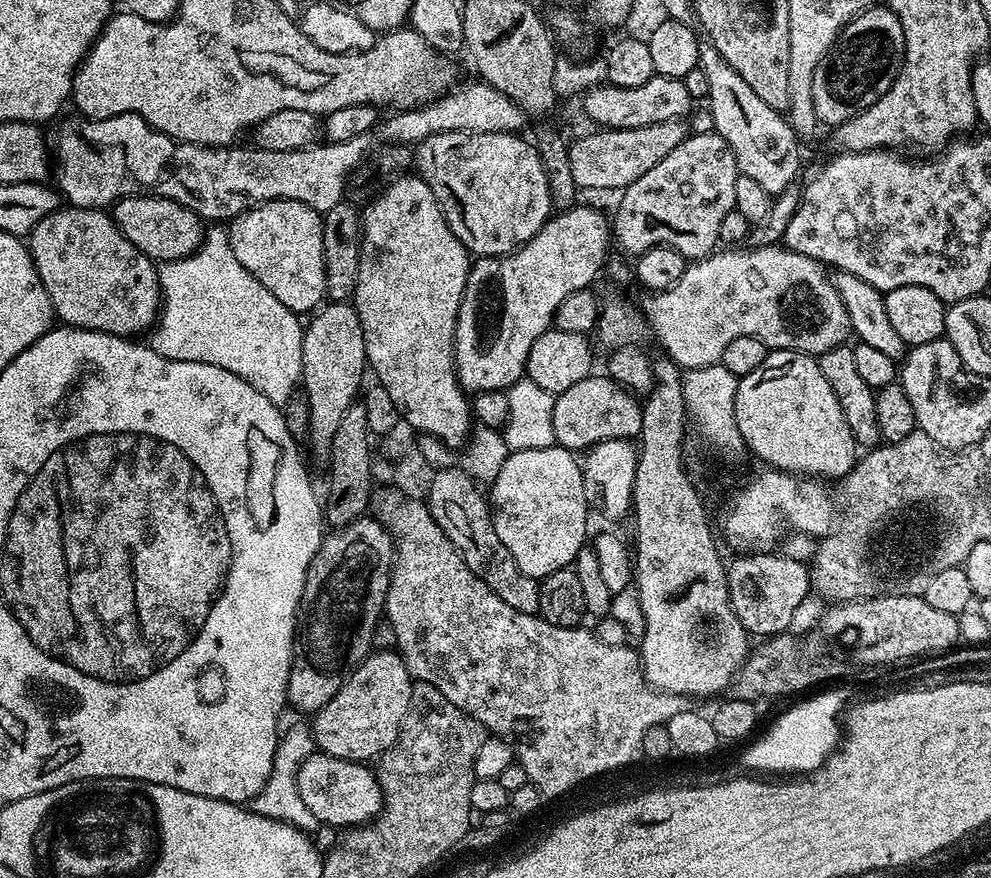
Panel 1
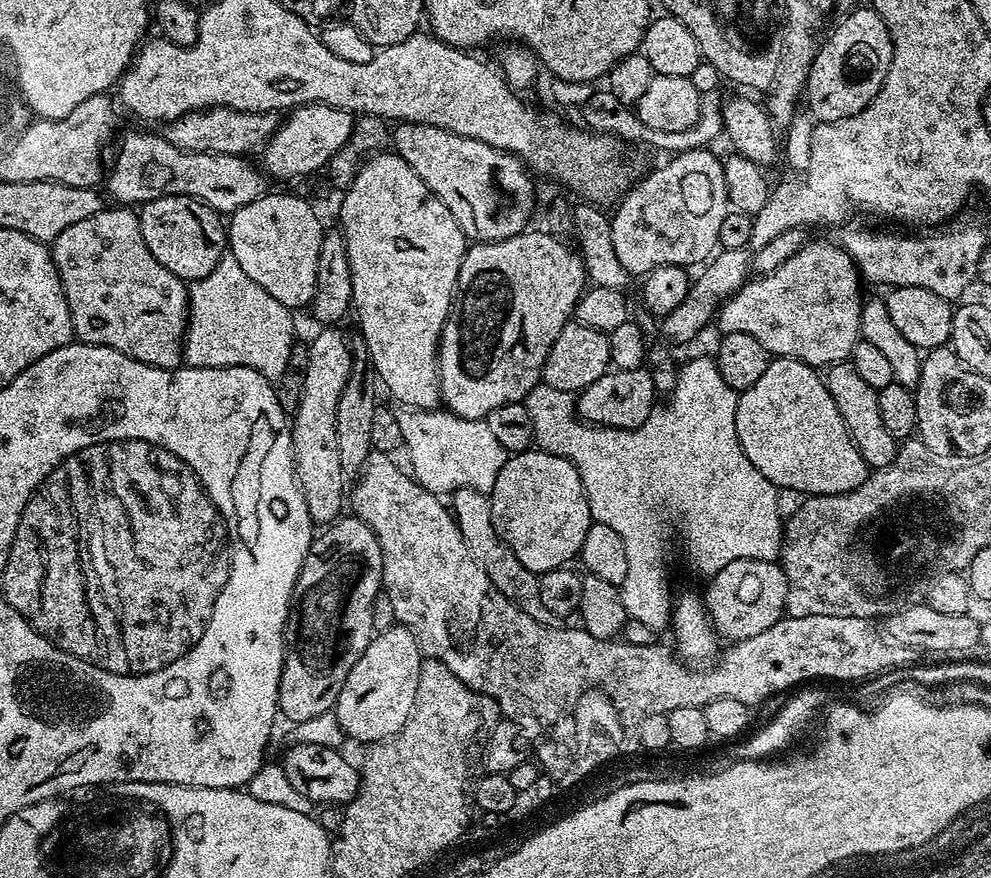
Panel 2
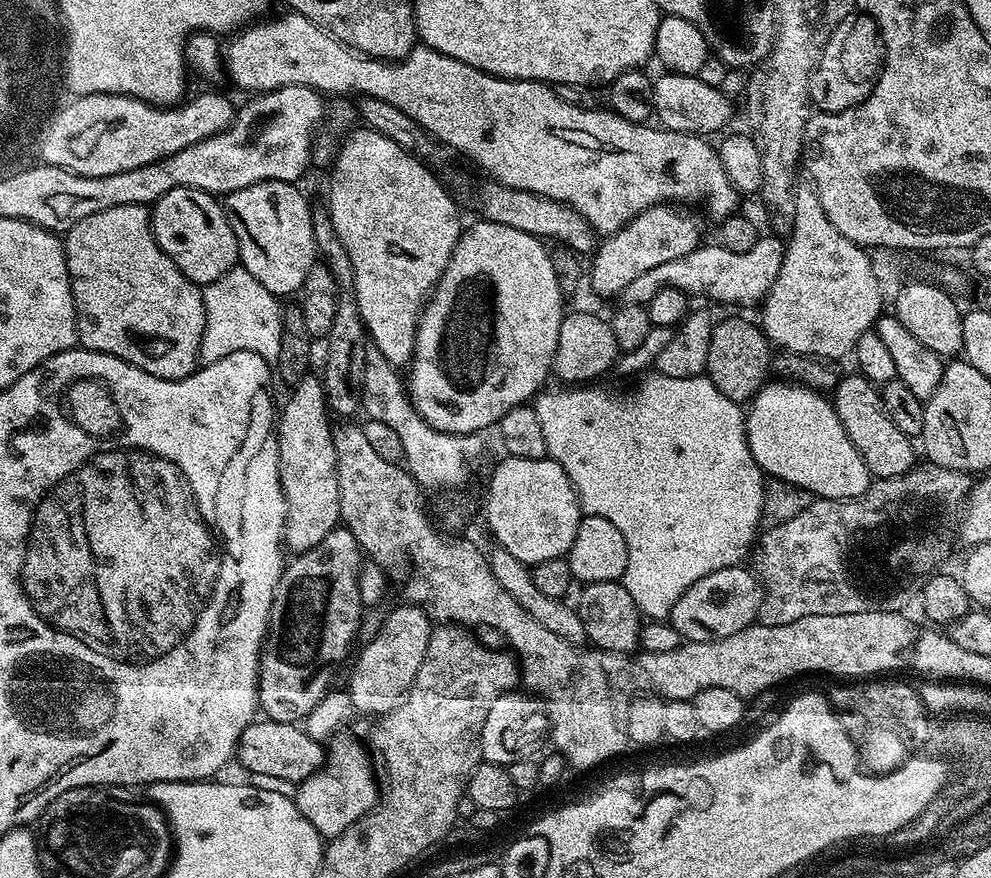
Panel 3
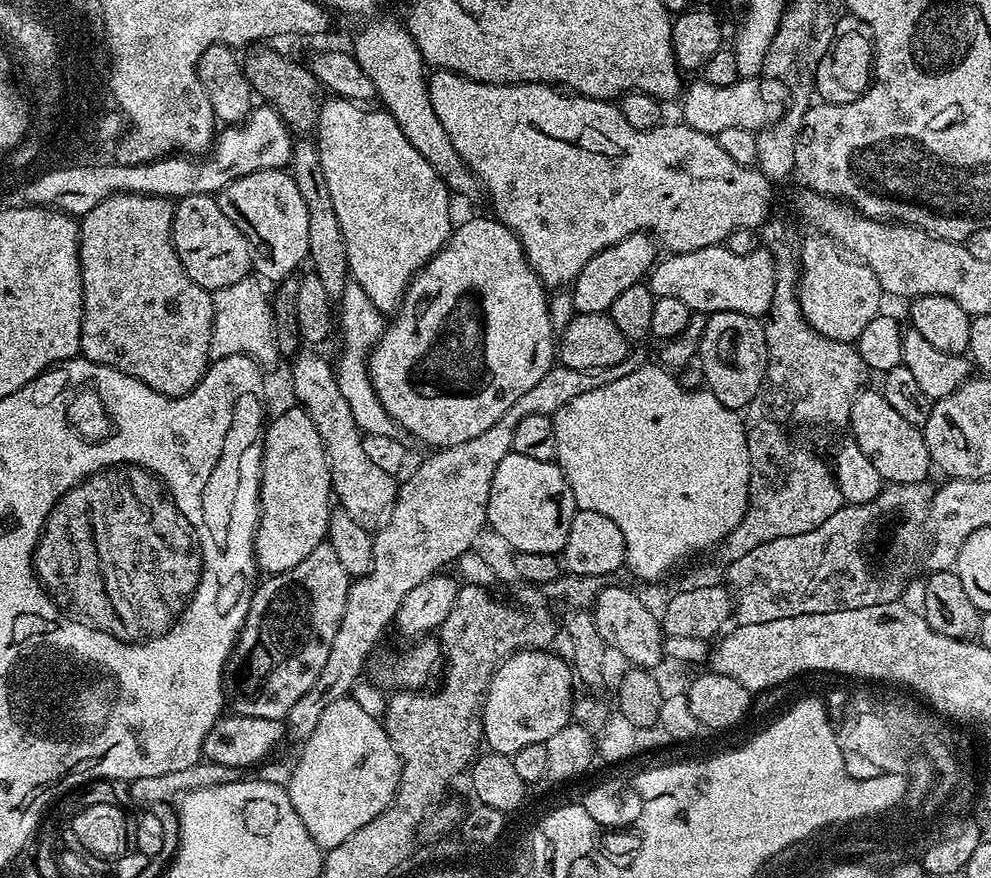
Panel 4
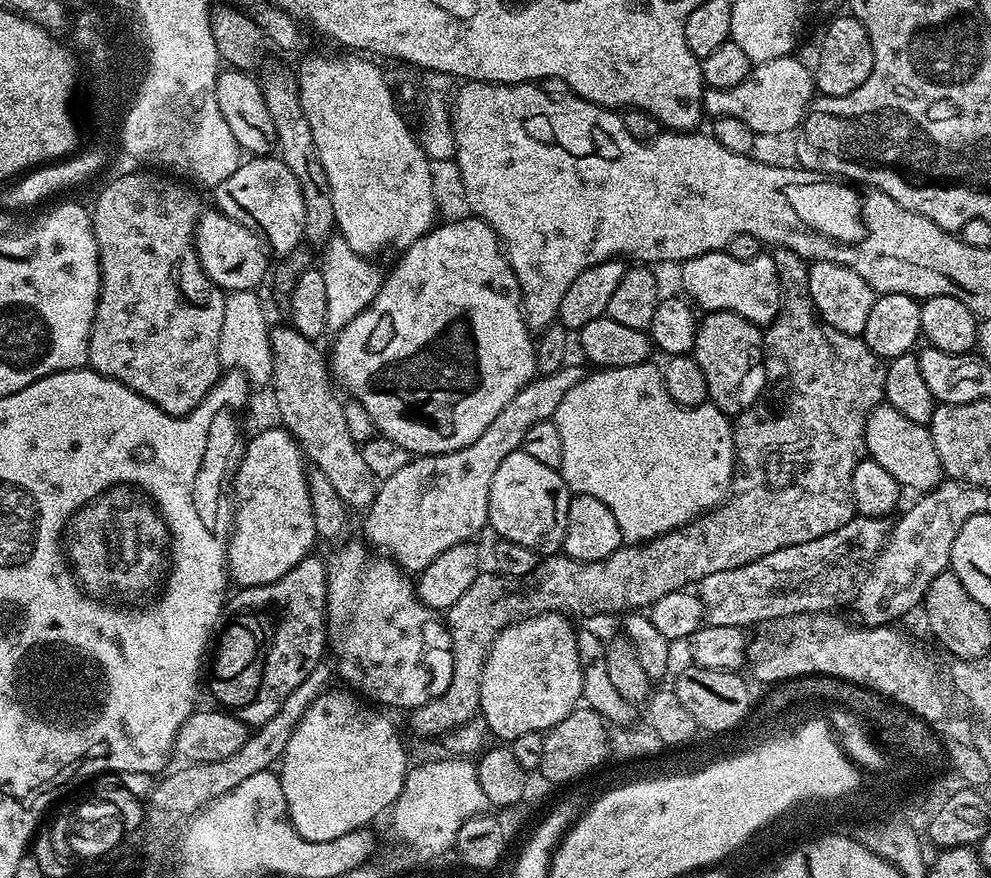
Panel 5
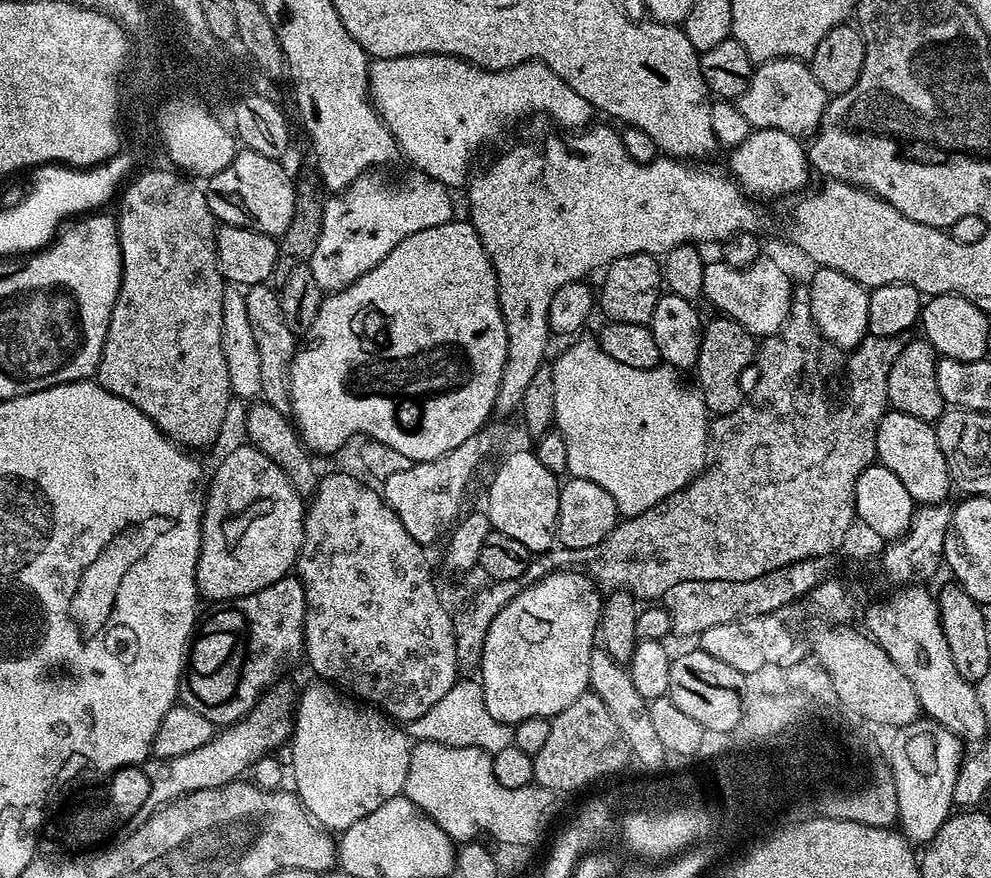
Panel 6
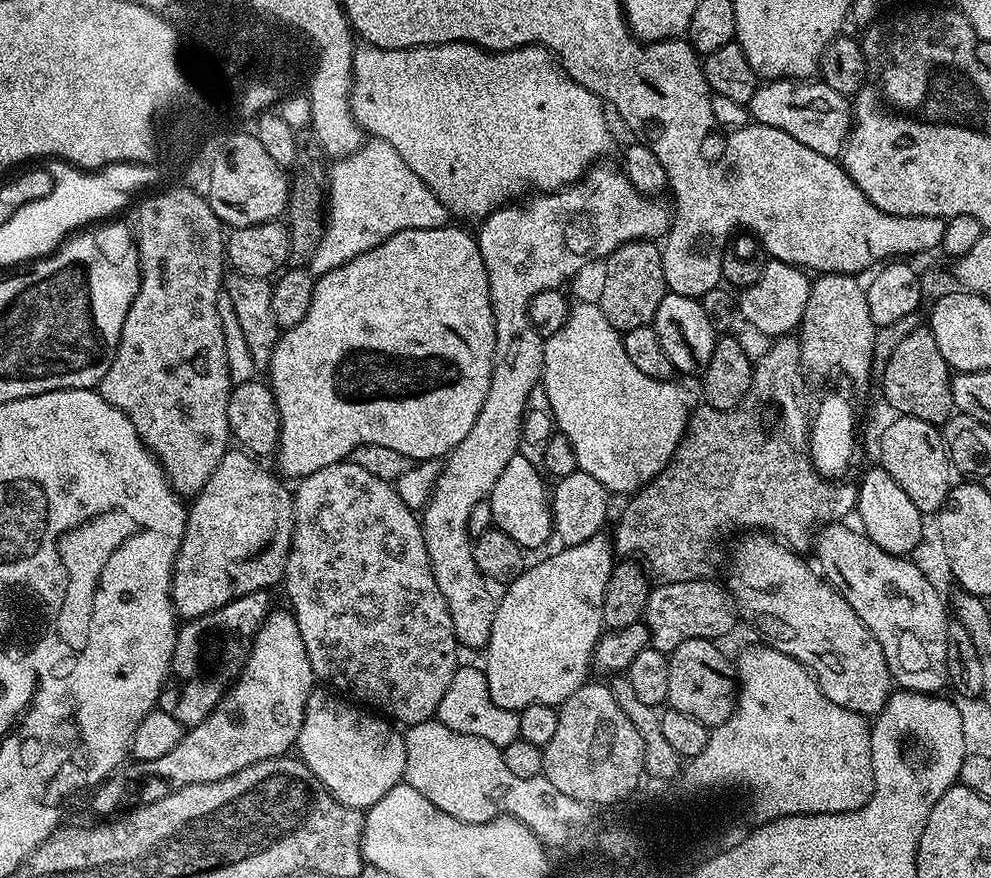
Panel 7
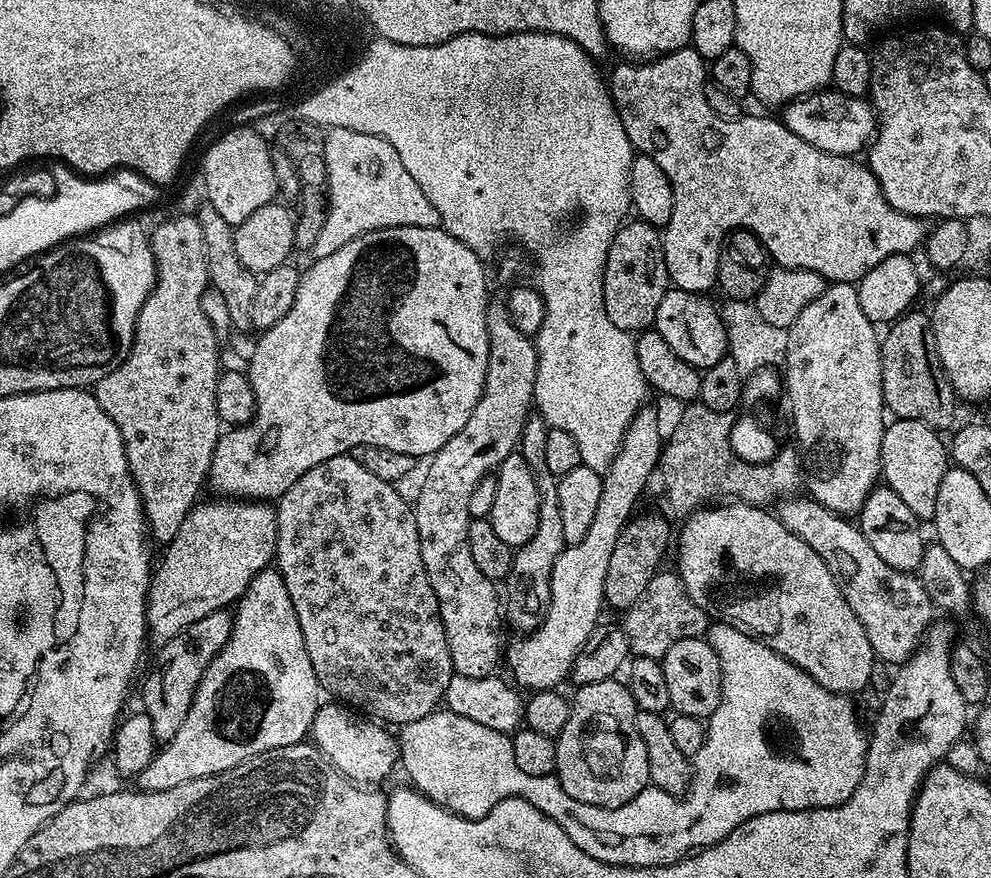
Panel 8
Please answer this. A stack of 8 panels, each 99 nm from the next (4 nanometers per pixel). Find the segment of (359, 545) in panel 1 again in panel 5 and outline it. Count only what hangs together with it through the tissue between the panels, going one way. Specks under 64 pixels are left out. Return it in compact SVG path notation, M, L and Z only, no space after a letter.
M309 554L303 560L292 567L289 572L282 574L282 578L278 578L273 584L263 584L257 588L240 588L237 596L227 601L227 615L232 615L232 621L228 625L223 625L224 633L220 636L220 645L216 648L216 657L212 660L212 681L209 682L208 688L212 691L212 696L217 700L221 709L227 710L232 715L239 718L244 724L249 726L262 726L266 722L270 722L270 718L274 718L274 714L278 714L278 706L282 706L282 702L286 702L286 694L290 694L290 690L295 690L301 682L306 682L306 678L310 674L310 670L314 670L314 666L318 666L325 659L326 645L328 644L328 569L325 561L320 561L316 554Z

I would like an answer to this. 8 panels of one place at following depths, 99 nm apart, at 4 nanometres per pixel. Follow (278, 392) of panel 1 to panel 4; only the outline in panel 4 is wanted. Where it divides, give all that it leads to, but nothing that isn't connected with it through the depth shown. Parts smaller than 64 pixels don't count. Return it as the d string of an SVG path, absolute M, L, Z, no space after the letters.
M255 279L239 280L234 282L234 286L222 286L212 292L212 360L247 358L257 365L265 366L281 359L280 348L276 344L272 301L269 293L264 293L265 285Z

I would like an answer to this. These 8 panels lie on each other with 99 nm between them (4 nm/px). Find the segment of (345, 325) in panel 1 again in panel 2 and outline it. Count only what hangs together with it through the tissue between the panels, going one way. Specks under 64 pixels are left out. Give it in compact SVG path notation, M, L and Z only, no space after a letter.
M324 326L319 329L320 333L313 338L312 344L307 345L308 349L308 364L304 368L304 381L302 382L302 398L298 402L298 410L291 417L290 427L292 430L292 454L294 457L294 467L296 469L296 479L300 481L300 489L304 495L304 501L308 507L308 513L310 518L317 525L327 526L332 523L333 520L337 519L341 515L342 509L340 507L345 507L346 504L346 484L344 488L344 483L346 483L346 477L344 471L341 468L341 463L338 462L338 434L334 434L334 414L338 410L338 398L342 394L342 386L346 386L346 382L350 376L350 370L352 369L352 351L348 349L349 337L347 335L343 336L340 333L341 329L336 326Z

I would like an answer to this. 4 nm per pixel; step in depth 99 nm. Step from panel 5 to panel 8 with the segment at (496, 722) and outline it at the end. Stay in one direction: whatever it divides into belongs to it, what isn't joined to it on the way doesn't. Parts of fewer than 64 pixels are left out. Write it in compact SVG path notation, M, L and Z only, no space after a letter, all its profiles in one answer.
M642 406L634 414L630 426L620 443L618 454L614 458L608 471L603 473L602 495L598 497L598 507L594 513L594 522L590 522L590 530L586 530L586 538L577 544L569 544L561 551L557 561L554 562L553 574L549 578L549 602L540 624L531 632L521 635L506 648L506 664L512 671L512 676L532 692L541 692L544 688L556 688L563 680L569 679L572 664L576 656L584 649L584 643L590 638L597 624L601 623L600 611L605 611L604 587L606 586L606 569L610 566L610 553L613 552L615 544L618 543L618 534L622 534L628 521L632 519L637 511L636 503L640 495L645 495L648 479L654 470L654 466L660 457L662 447L662 432L660 436L660 416L649 406Z

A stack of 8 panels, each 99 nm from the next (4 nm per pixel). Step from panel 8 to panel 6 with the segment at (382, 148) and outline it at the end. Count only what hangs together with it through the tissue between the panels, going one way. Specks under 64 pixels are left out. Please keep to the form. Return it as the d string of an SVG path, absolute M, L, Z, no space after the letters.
M373 170L358 179L343 192L324 200L324 217L318 246L307 266L325 293L341 292L362 274L369 272L402 238L418 234L430 226L442 226L453 219L449 185L430 178L425 172L409 171L405 180L391 184Z

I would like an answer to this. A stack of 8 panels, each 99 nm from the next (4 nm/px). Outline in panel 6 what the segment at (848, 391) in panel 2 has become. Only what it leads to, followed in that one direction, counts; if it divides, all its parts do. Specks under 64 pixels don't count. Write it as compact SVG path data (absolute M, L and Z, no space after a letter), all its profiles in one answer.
M889 410L882 418L882 422L876 425L876 460L884 464L886 470L891 470L901 480L902 486L906 486L910 498L917 505L943 504L949 499L948 491L953 491L952 475L948 472L942 446L938 446L936 429L929 421L910 418L910 414Z

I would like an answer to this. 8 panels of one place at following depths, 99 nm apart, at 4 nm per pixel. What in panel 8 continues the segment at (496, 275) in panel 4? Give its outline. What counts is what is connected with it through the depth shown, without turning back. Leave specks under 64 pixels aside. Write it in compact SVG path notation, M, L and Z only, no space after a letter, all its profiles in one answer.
M419 224L418 226L379 228L373 232L362 234L350 242L346 242L346 246L341 246L340 249L334 250L334 254L326 254L326 258L322 258L321 260L313 259L311 263L312 265L308 269L305 267L300 273L298 294L294 294L294 306L290 306L289 312L286 313L286 318L274 322L274 326L263 329L259 333L260 341L253 346L252 352L250 351L246 375L254 390L256 413L253 414L252 419L248 423L229 427L221 435L218 446L214 450L214 458L210 462L210 470L208 471L207 487L209 489L213 488L216 491L213 493L217 497L254 500L257 502L275 502L279 500L282 494L286 494L286 490L290 490L290 486L294 486L294 482L298 482L298 478L302 478L302 474L306 474L306 470L314 470L314 466L318 466L318 462L326 462L326 458L334 458L335 456L343 456L351 453L354 446L362 446L363 444L366 446L382 446L386 450L398 450L398 454L410 454L417 458L431 458L437 450L442 446L446 446L446 442L450 442L450 438L454 438L454 434L458 434L458 430L462 430L462 426L466 426L466 418L470 418L474 406L478 406L478 398L482 394L482 386L486 382L486 358L488 357L486 314L488 313L490 297L488 297L488 280L484 277L485 261L481 257L476 256L474 250L470 250L470 246L458 242L458 238L454 238L439 226L426 228L424 225Z

